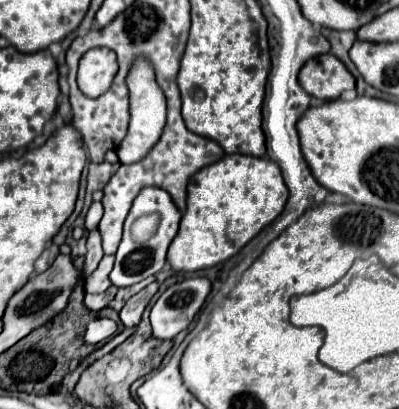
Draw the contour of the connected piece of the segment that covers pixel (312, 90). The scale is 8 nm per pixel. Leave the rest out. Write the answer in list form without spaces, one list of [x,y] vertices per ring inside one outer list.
[[[331,52],[307,60],[299,72],[299,84],[309,96],[319,100],[339,98],[341,92],[355,88],[355,78]]]

